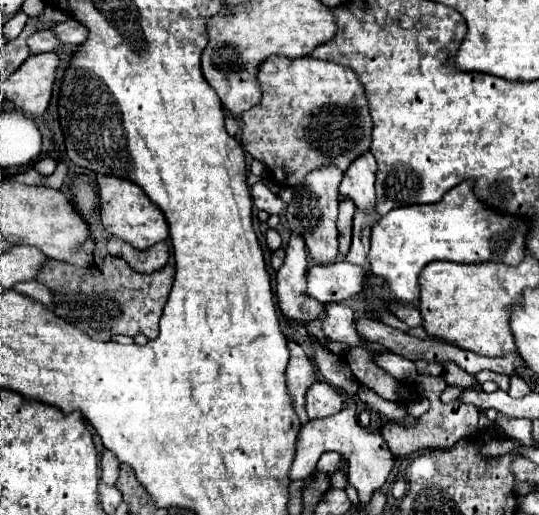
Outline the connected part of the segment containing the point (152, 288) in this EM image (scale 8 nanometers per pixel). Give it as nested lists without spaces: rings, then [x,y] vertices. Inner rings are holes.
[[[105,256],[99,260],[99,264],[89,268],[49,260],[49,264],[45,264],[39,272],[37,282],[51,288],[57,316],[81,328],[91,338],[109,340],[113,334],[145,334],[149,340],[153,340],[159,334],[159,318],[171,292],[173,274],[173,264],[165,264],[153,274],[141,274],[135,272],[127,262],[115,256]]]

